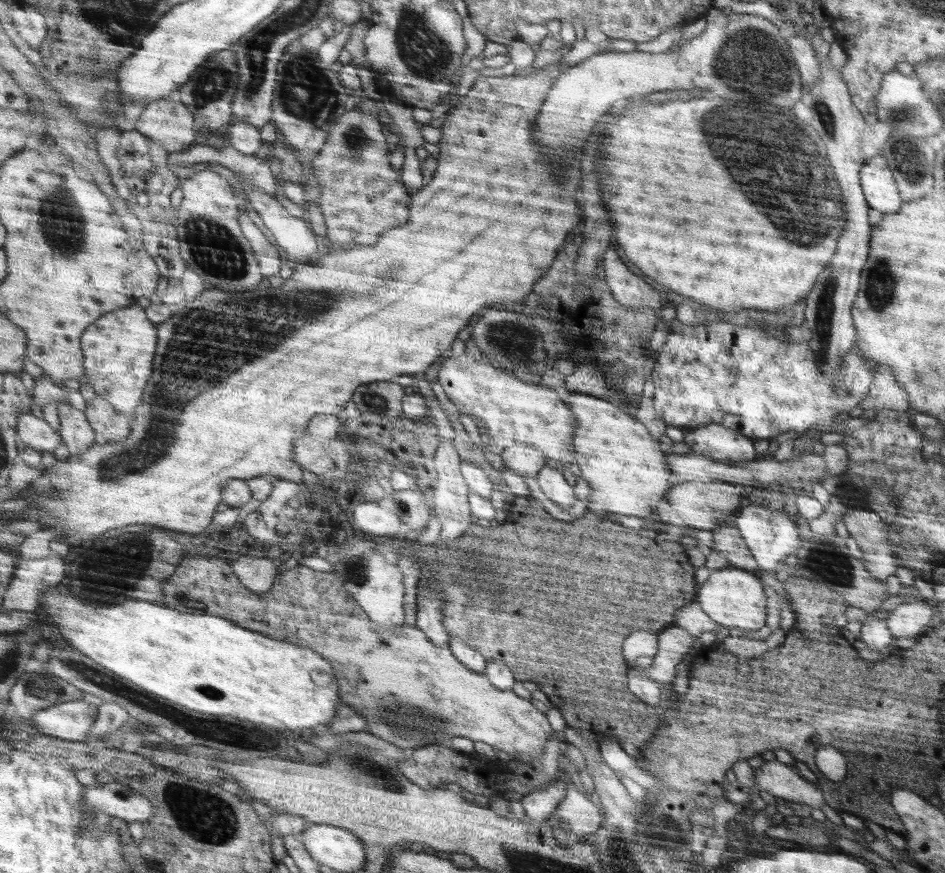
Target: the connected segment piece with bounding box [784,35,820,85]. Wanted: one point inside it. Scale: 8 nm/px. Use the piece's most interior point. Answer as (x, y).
(801, 49)

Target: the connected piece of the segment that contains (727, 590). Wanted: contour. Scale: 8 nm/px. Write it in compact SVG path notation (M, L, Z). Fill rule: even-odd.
M723 568L712 570L708 579L700 586L698 602L700 608L716 623L724 628L740 628L740 630L760 630L766 624L766 602L768 602L763 582L754 572L746 572L741 568Z

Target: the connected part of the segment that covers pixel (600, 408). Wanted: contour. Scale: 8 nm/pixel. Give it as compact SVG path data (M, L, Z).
M570 394L568 398L566 398L566 402L570 404L570 410L576 414L576 430L574 430L574 451L576 451L576 464L578 464L581 470L581 477L588 482L590 490L592 490L592 494L590 494L587 498L588 508L592 510L592 513L596 512L596 514L600 514L600 516L604 516L606 512L620 512L620 514L626 514L626 516L650 516L650 514L654 514L654 510L658 508L658 504L667 498L667 494L670 492L672 486L671 476L672 471L671 467L666 464L666 454L660 450L661 441L658 439L654 439L650 436L650 432L644 428L644 424L642 422L638 422L638 420L634 420L632 416L630 416L630 412L626 414L624 409L620 408L620 406L616 406L616 404L612 404L612 402L604 400L603 398L598 398L592 396L590 394Z

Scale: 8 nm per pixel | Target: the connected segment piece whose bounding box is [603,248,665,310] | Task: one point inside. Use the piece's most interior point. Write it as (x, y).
(627, 288)

